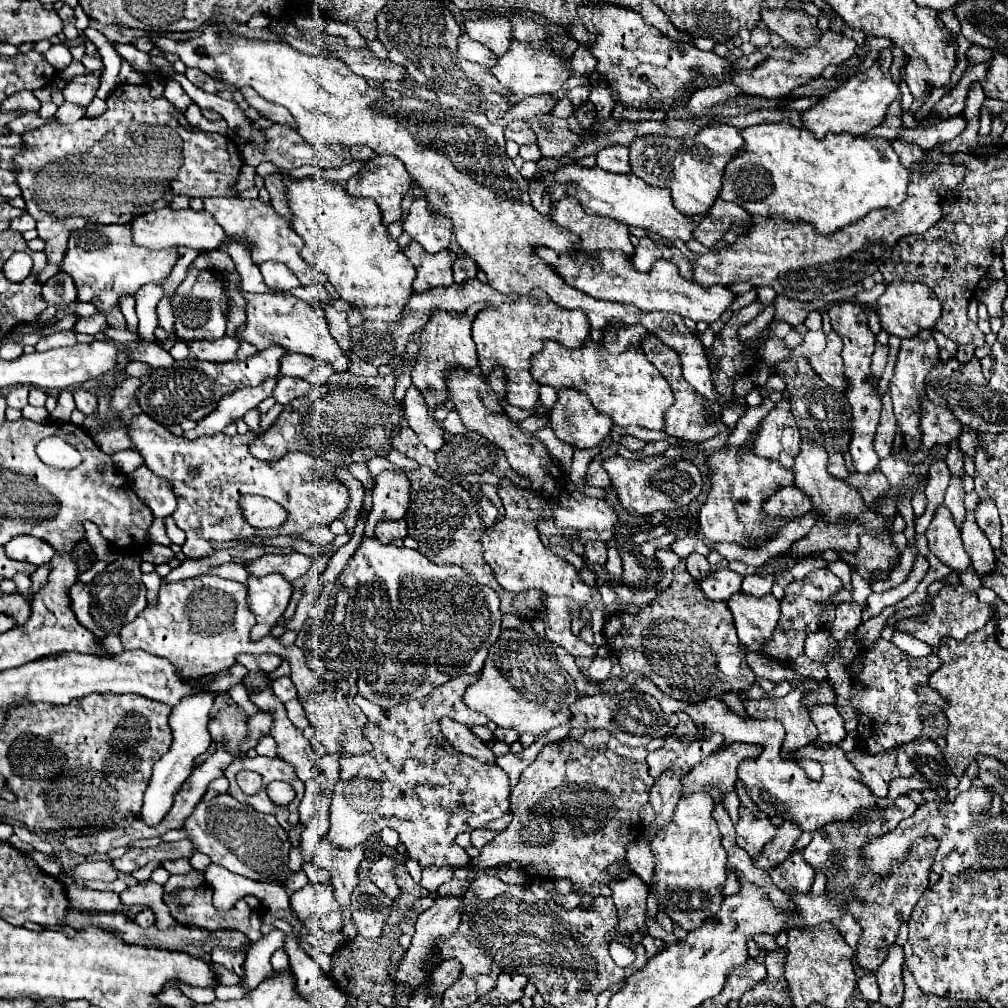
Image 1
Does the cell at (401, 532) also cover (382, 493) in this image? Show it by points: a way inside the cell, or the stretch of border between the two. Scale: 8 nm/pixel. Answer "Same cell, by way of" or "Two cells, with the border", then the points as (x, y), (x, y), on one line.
Two cells, with the border (374, 537), (375, 526), (380, 521), (397, 521), (404, 519)

